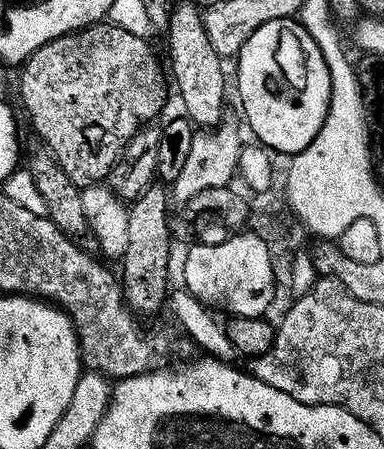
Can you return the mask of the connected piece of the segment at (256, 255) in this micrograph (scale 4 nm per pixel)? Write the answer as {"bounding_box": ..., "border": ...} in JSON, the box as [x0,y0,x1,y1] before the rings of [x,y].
{"bounding_box":[182,230,275,317],"border":[[[250,230],[232,234],[235,235],[224,242],[207,242],[204,246],[190,247],[192,250],[183,258],[182,285],[208,308],[228,310],[226,313],[231,316],[262,317],[265,307],[274,297],[275,282],[269,248],[261,237]]]}

